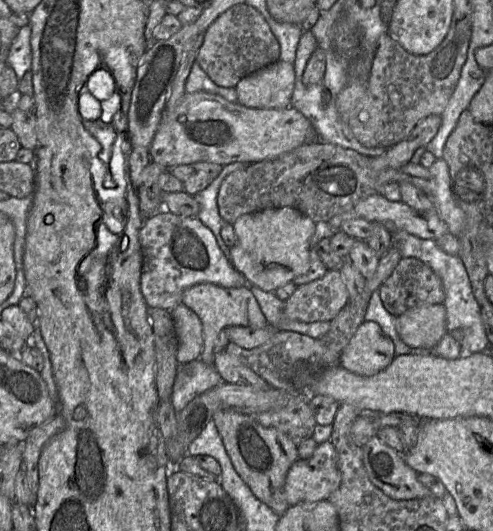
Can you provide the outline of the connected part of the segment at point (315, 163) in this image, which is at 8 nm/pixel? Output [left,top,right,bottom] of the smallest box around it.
[217,115,442,223]

